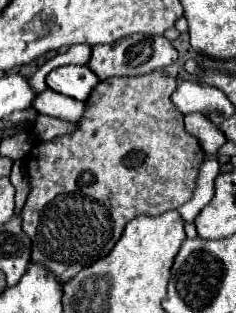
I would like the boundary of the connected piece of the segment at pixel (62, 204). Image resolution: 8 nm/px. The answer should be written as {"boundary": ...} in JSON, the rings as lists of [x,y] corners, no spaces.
{"boundary":[[[158,71],[142,77],[112,77],[100,81],[90,95],[90,107],[72,135],[48,143],[36,143],[26,161],[32,191],[22,209],[22,229],[32,241],[32,261],[42,263],[58,283],[76,277],[84,267],[106,257],[128,221],[138,215],[160,215],[178,209],[192,199],[198,169],[206,151],[184,129],[184,115],[170,101],[176,79],[164,79]]]}

